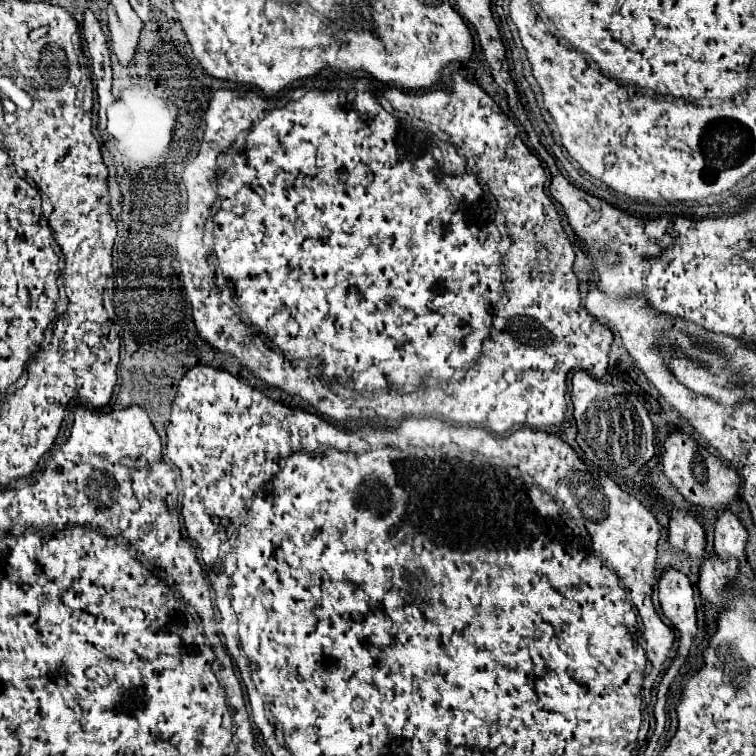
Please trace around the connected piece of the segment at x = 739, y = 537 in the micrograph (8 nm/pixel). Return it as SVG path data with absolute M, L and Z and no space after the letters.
M724 510L718 514L714 522L714 550L718 556L744 558L746 538L748 532L732 510Z

